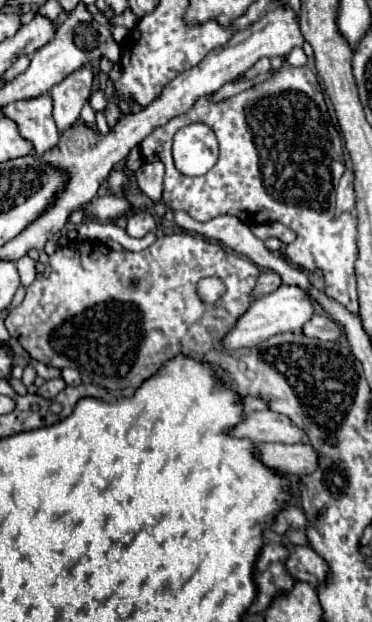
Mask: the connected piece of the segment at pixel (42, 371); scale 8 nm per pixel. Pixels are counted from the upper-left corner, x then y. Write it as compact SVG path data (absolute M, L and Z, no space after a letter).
M28 359L28 365L42 377L42 379L58 379L58 377L62 377L62 371L60 369L56 369L56 367L52 367L52 365L46 365L46 363L40 363L40 361L36 361L36 359Z

